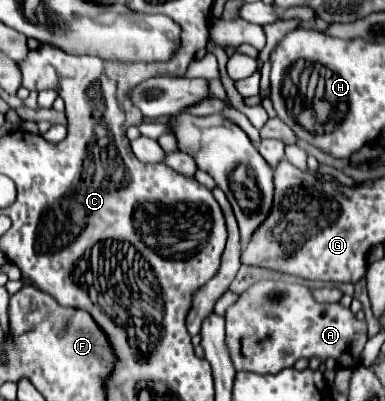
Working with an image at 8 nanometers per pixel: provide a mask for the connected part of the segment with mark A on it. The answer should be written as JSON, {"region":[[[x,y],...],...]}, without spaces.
{"region":[[[259,281],[225,313],[227,347],[237,371],[279,373],[301,357],[333,357],[341,367],[357,367],[367,341],[367,325],[339,303],[317,303],[305,285]]]}

